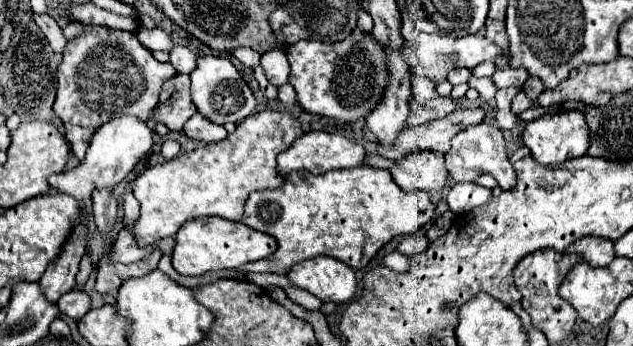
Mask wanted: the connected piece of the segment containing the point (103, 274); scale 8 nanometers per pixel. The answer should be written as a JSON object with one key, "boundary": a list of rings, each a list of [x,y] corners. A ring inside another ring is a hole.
{"boundary":[[[154,249],[154,253],[146,255],[142,261],[130,263],[130,265],[102,261],[102,265],[98,269],[98,277],[96,277],[96,291],[116,295],[118,287],[122,285],[122,281],[126,281],[130,277],[142,277],[142,275],[150,273],[152,269],[156,269],[160,257],[162,257],[162,251]]]}

